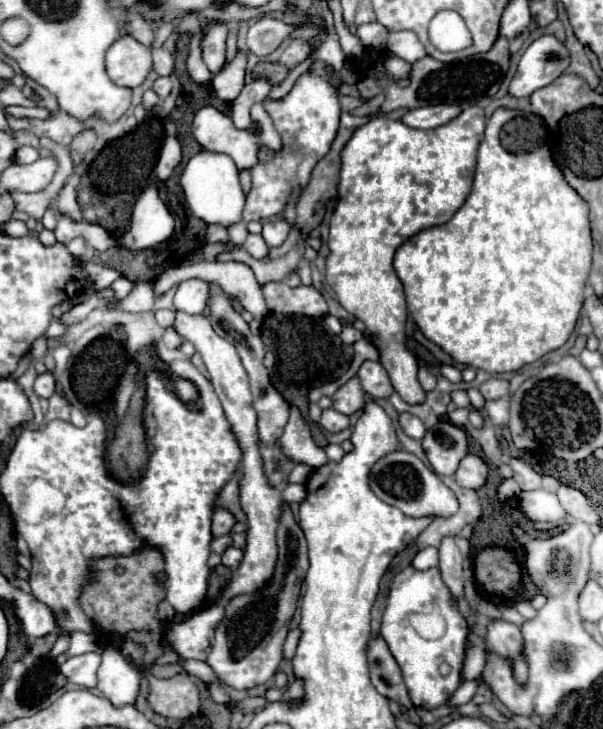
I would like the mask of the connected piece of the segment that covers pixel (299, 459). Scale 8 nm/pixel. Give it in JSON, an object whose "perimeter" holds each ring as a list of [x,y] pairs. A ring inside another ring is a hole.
{"perimeter":[[[291,406],[289,422],[283,428],[283,434],[277,440],[277,446],[283,450],[287,460],[297,462],[297,464],[307,464],[311,468],[319,468],[319,464],[327,462],[323,448],[319,448],[313,442],[305,420],[301,418],[301,414],[295,406]]]}

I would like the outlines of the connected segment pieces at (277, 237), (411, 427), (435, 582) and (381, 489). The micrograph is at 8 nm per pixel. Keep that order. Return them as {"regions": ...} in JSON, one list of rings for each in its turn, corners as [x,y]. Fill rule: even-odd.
{"regions":[[[[275,218],[275,220],[269,220],[269,222],[263,224],[261,236],[265,238],[267,246],[273,248],[273,246],[283,244],[283,240],[285,240],[287,234],[289,234],[289,230],[291,230],[291,228],[289,228],[289,224],[287,224],[283,218]]],[[[403,412],[403,414],[399,416],[399,424],[403,426],[405,434],[411,436],[411,438],[415,438],[415,440],[421,440],[421,438],[425,436],[425,426],[423,426],[423,422],[421,422],[417,416],[413,416],[413,414]]],[[[413,566],[403,568],[395,574],[389,588],[387,608],[383,612],[383,624],[381,624],[381,636],[387,642],[393,658],[397,660],[405,686],[409,690],[409,698],[415,706],[423,706],[427,710],[433,710],[437,706],[443,706],[451,692],[459,686],[459,660],[463,660],[463,636],[467,636],[467,622],[463,616],[459,616],[451,592],[447,592],[447,586],[441,580],[439,568],[429,568],[425,572],[415,570]],[[435,602],[441,610],[441,616],[447,620],[447,630],[443,638],[437,640],[425,640],[417,634],[417,630],[411,626],[409,616],[411,614],[423,614],[431,612],[435,608]],[[439,664],[449,664],[451,670],[447,676],[439,674]]],[[[397,450],[387,454],[383,460],[379,460],[369,478],[371,490],[387,504],[399,508],[407,516],[451,516],[451,512],[457,512],[459,502],[455,500],[455,494],[437,478],[435,472],[431,472],[415,454]]]]}

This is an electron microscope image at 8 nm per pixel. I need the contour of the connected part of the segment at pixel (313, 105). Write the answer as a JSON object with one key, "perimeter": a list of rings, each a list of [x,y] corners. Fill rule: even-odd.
{"perimeter":[[[315,60],[307,72],[303,72],[293,84],[291,92],[279,100],[263,100],[265,112],[271,116],[277,132],[281,134],[283,146],[281,150],[271,150],[261,146],[259,164],[251,168],[251,190],[247,194],[247,204],[243,210],[243,222],[271,218],[283,214],[285,204],[291,192],[299,186],[301,190],[307,186],[309,174],[313,166],[329,152],[335,132],[339,128],[339,96],[335,86],[331,84],[329,66],[321,60]]]}

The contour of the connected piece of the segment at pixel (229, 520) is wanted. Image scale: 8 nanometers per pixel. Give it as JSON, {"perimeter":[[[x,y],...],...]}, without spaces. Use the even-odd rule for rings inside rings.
{"perimeter":[[[217,508],[213,512],[213,524],[211,524],[211,534],[217,538],[217,536],[225,536],[231,532],[235,524],[235,518],[231,512],[227,512],[225,508]]]}

